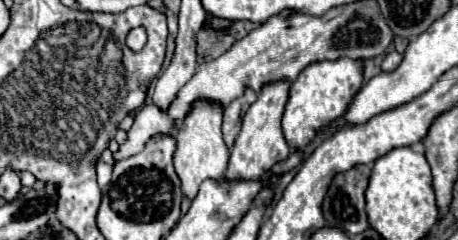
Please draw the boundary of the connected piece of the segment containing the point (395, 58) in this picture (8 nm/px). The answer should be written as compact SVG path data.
M398 51L388 53L388 55L384 57L384 61L382 61L382 71L386 71L386 73L394 71L394 69L400 65L400 61L402 61L402 55L400 55Z

